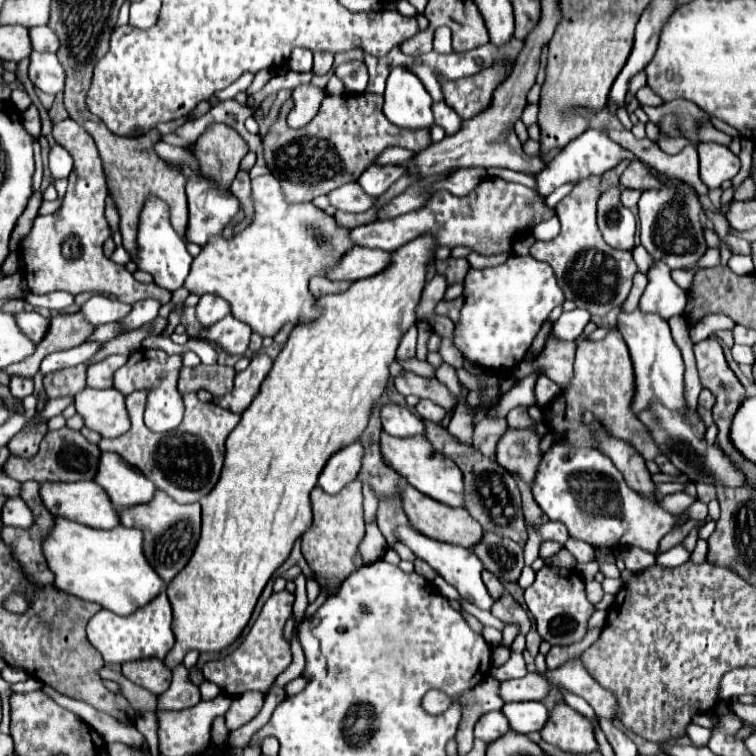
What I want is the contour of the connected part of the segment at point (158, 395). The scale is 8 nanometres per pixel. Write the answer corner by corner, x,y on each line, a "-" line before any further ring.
138,350
134,352
128,362
114,372
114,388
120,390
124,396
134,390
146,390
146,408
144,408
144,422
154,432
168,432
174,430
184,416
184,402
176,390
178,376
182,368
182,354
168,356
162,350

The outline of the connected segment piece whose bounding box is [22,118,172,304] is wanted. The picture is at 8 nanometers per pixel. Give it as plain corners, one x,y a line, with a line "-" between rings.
72,118
56,122
52,128
54,140
68,150
72,160
92,160
92,192
84,180
70,178
68,190
58,212
48,216
38,216
30,230
30,236
22,240
24,256
24,280
32,294
48,294
54,290
66,290
72,294
80,292
108,292
114,294
124,304
134,304
144,298
156,298
162,304
170,302
170,292
160,290
156,284
142,284
124,268
108,260
102,252
104,242
110,236
108,222
104,218
106,204
106,180
102,172
102,162
94,146
92,136

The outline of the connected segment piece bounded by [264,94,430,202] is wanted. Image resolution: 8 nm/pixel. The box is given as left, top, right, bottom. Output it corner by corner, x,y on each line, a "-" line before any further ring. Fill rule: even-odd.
326,94
314,120
298,130
288,128
288,102
282,106
280,118
264,138
264,156
270,172
280,178
288,202
310,202
320,194
330,194
338,186
356,182
390,146
420,152
430,144
428,130
410,132
392,126
382,112
382,102
384,98
378,94

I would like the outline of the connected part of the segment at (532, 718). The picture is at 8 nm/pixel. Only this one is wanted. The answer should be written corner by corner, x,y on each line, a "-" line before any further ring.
508,702
502,706
502,714
518,734
536,732
548,720
548,710
542,702

